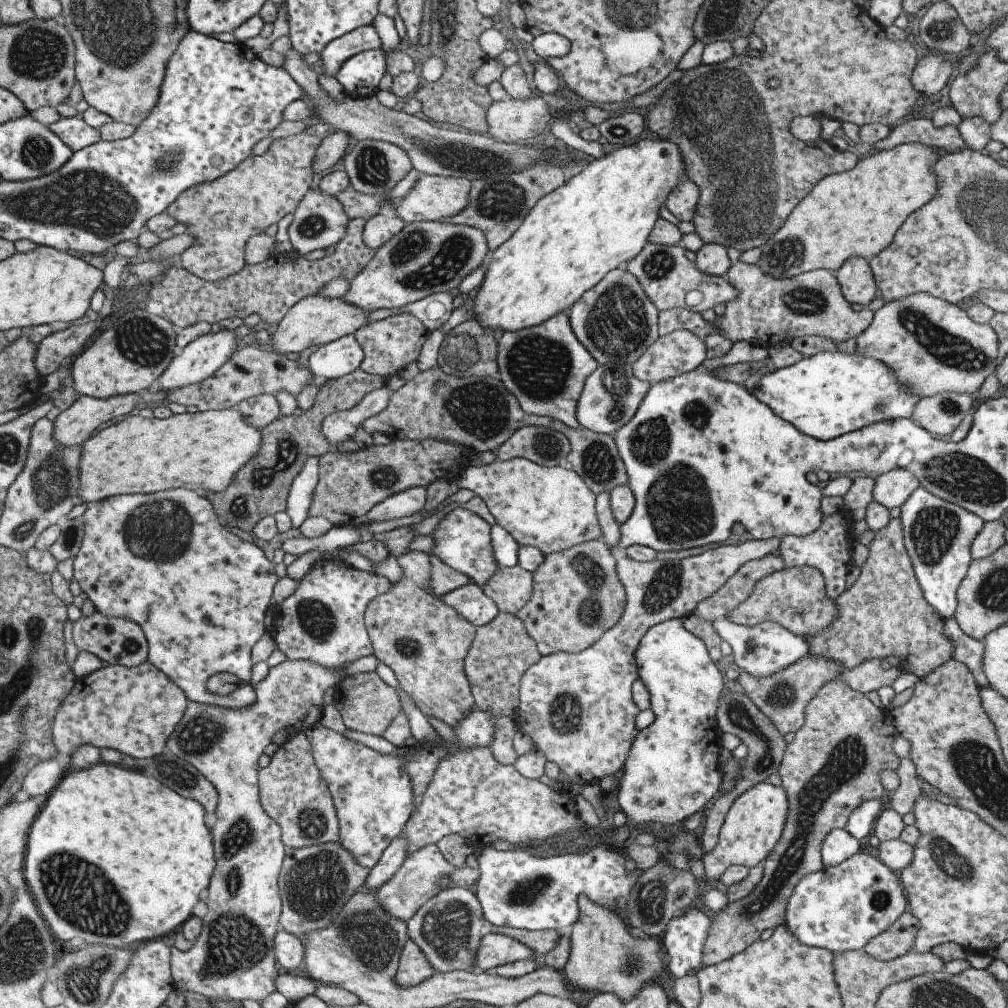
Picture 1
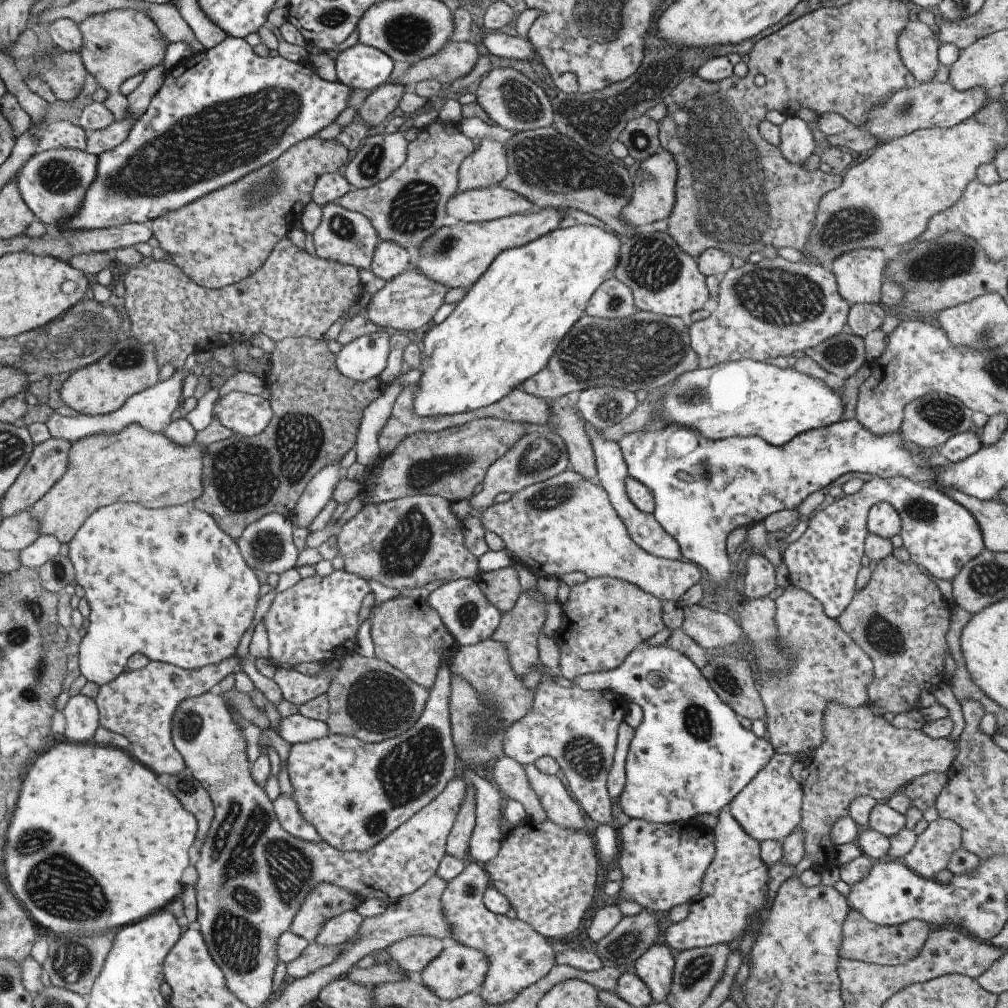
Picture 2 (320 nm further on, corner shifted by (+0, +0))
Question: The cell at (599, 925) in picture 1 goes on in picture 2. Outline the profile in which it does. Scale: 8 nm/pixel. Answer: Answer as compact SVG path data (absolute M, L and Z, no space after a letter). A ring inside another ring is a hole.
M533 763L525 765L524 772L547 820L561 828L583 830L583 832L588 830L591 823L581 813L579 806L571 800L561 780L555 775L541 774L533 767Z

